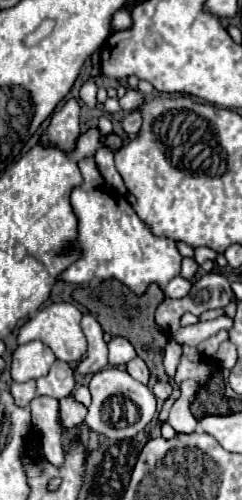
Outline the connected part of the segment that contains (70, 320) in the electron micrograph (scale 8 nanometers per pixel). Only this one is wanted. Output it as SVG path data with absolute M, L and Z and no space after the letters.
M51 304L47 308L41 308L35 316L31 316L17 334L17 344L27 344L31 340L41 340L43 344L47 344L53 354L57 356L57 360L63 362L79 362L83 358L83 354L87 352L87 340L83 336L83 328L81 328L81 318L83 314L79 312L77 306L73 304Z

